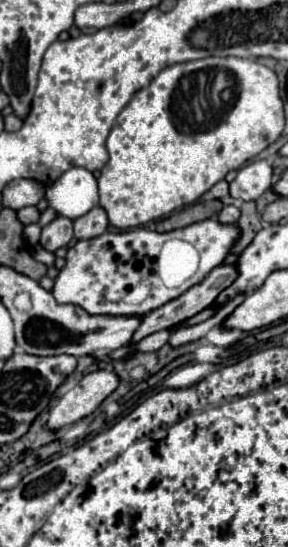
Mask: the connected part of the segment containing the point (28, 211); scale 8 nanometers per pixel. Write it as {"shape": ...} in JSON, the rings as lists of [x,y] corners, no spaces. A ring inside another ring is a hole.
{"shape":[[[24,207],[24,209],[18,211],[18,219],[20,219],[24,225],[38,223],[38,219],[40,219],[40,211],[38,211],[38,207]]]}

